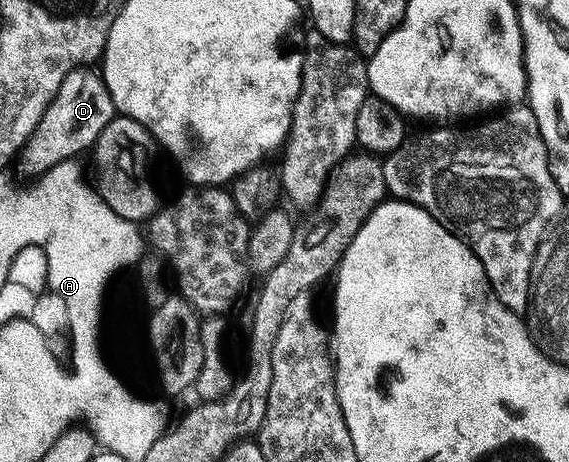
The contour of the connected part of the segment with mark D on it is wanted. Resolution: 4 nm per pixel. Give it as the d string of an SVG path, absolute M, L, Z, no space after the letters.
M89 66L72 68L63 78L63 86L59 86L39 126L35 126L24 146L23 157L27 171L40 174L59 162L80 157L80 152L88 153L97 143L99 134L103 134L103 126L113 120L115 109L104 75L93 70Z

